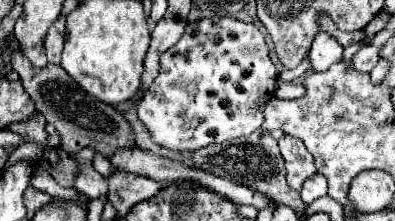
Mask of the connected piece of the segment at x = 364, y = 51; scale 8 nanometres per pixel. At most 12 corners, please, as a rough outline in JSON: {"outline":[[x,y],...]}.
{"outline":[[362,47],[352,59],[358,73],[370,73],[378,63],[378,47]]}

